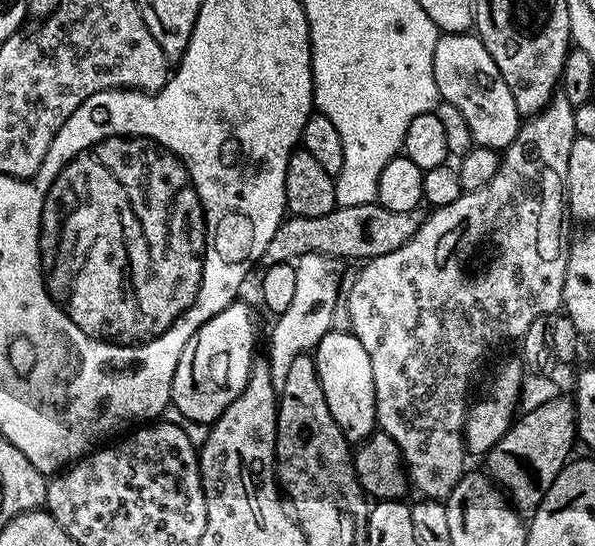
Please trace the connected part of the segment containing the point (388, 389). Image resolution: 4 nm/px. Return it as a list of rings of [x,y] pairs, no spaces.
[[[559,93],[552,98],[551,102],[547,104],[547,108],[541,113],[530,116],[520,126],[517,137],[513,137],[513,141],[508,147],[502,152],[499,168],[497,173],[493,177],[493,181],[489,181],[489,185],[485,185],[481,189],[476,191],[464,191],[461,197],[457,197],[457,201],[453,201],[453,205],[445,205],[444,207],[434,208],[424,218],[423,224],[419,226],[419,229],[415,236],[409,241],[405,241],[405,245],[401,245],[401,249],[397,249],[393,253],[385,253],[381,257],[376,259],[368,259],[362,264],[363,267],[359,271],[359,276],[351,283],[351,292],[346,292],[345,295],[345,311],[347,307],[347,315],[351,318],[351,324],[349,324],[349,330],[351,334],[357,337],[357,341],[361,341],[361,345],[365,345],[365,353],[369,353],[369,365],[373,365],[373,385],[375,386],[375,422],[378,430],[384,431],[389,437],[393,437],[393,441],[397,441],[399,451],[403,455],[403,466],[407,469],[407,477],[412,488],[415,487],[420,492],[418,493],[424,499],[437,499],[440,501],[446,500],[447,496],[450,495],[451,490],[458,485],[459,478],[465,474],[465,468],[463,467],[469,460],[469,452],[467,449],[467,440],[463,437],[463,426],[467,423],[467,413],[469,410],[469,398],[467,394],[471,391],[471,378],[475,375],[475,370],[483,363],[483,358],[490,353],[491,347],[495,347],[498,343],[503,343],[506,339],[515,339],[515,341],[522,340],[523,335],[529,329],[529,325],[533,325],[533,321],[544,317],[551,317],[556,314],[563,307],[563,290],[565,289],[565,273],[567,272],[567,251],[565,250],[565,243],[563,247],[563,215],[565,217],[565,192],[567,190],[566,183],[566,169],[569,166],[569,155],[570,150],[575,141],[575,108],[571,106],[571,102],[567,99],[566,95]]]

